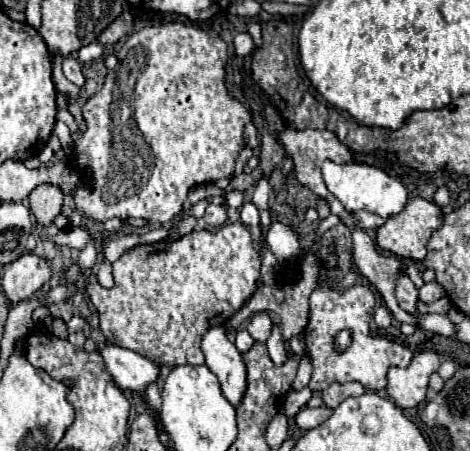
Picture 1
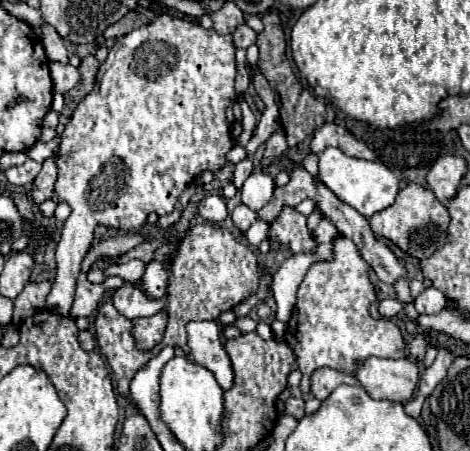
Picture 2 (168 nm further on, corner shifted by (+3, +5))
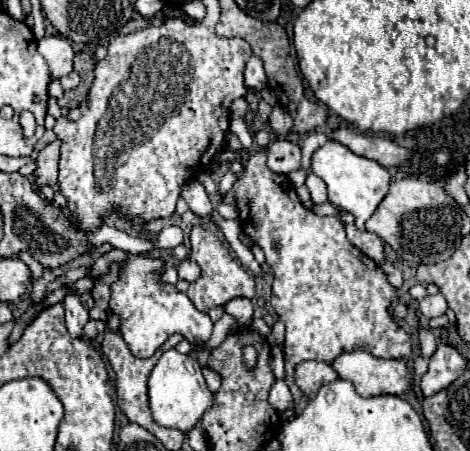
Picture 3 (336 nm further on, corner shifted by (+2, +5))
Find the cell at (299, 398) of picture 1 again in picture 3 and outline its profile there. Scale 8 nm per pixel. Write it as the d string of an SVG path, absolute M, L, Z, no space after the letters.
M281 345L275 346L271 350L271 369L276 379L285 378L284 353Z

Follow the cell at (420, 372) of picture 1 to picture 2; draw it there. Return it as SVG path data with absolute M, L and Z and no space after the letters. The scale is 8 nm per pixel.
M370 356L368 360L358 360L356 362L356 372L354 372L356 380L360 382L360 386L376 400L392 400L392 402L400 402L406 404L418 384L420 378L420 368L418 362L412 358L398 358L398 360L384 360L384 358L374 358Z

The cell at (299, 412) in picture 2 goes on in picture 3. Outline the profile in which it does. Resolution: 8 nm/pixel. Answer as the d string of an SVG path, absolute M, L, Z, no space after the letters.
M275 380L271 392L269 392L269 402L273 404L273 408L277 408L277 412L285 412L289 408L295 408L291 390L287 388L287 384L283 380Z

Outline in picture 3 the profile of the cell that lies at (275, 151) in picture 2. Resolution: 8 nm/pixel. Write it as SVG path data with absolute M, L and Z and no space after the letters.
M275 106L273 112L271 112L271 116L269 116L269 126L271 126L271 130L273 130L275 136L285 138L289 134L291 126L293 126L293 120L291 120L289 112L283 106Z

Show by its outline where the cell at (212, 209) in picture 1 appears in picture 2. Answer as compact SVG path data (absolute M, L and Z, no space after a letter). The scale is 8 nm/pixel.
M216 194L204 196L204 198L198 202L198 214L200 214L206 222L212 222L212 224L222 222L222 220L228 216L224 198L222 198L222 196L216 196Z

